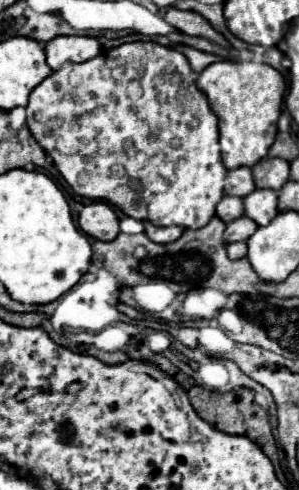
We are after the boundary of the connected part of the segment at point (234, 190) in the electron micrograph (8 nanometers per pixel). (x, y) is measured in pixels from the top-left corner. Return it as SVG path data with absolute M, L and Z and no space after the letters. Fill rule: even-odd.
M235 168L235 170L229 170L227 172L227 178L225 178L225 194L229 196L247 196L255 190L255 182L253 182L253 176L251 176L251 168Z

